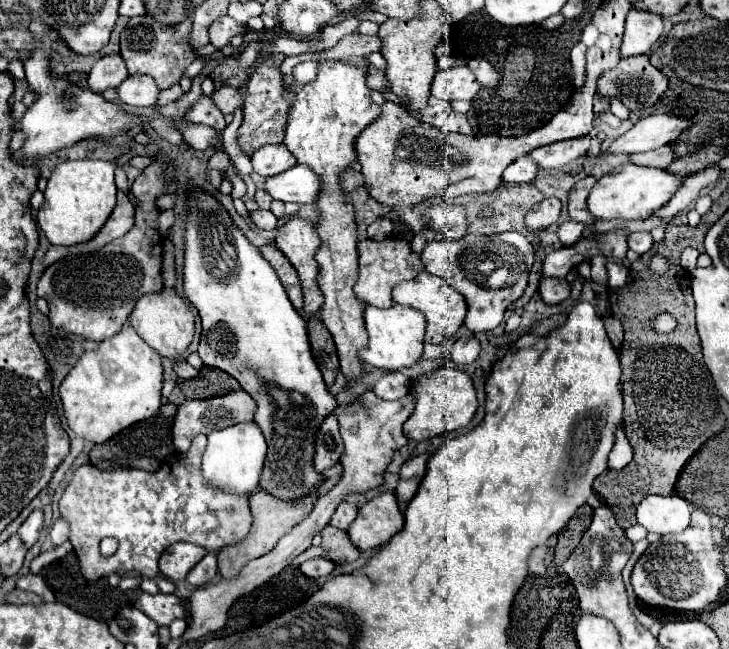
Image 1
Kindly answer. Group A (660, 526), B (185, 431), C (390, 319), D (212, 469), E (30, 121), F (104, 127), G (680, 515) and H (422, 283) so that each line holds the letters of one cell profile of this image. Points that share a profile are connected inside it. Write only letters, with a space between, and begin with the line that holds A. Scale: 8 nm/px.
A G
B
C
D
E F
H

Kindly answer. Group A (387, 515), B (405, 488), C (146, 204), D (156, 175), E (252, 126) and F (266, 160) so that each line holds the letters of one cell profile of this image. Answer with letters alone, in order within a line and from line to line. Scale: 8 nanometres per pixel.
A
B
C D
E
F

